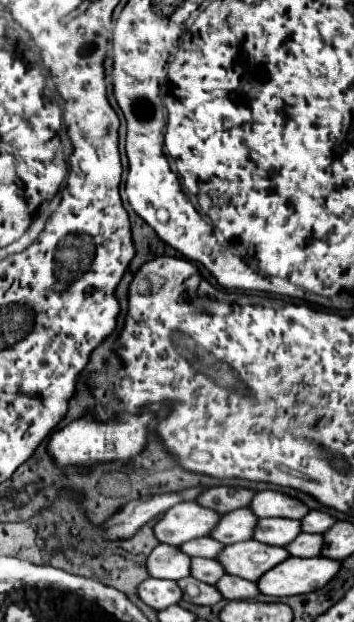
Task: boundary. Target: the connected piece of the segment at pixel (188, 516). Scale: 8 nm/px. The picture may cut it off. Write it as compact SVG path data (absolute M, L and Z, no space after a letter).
M180 502L154 524L154 536L162 544L180 546L186 540L208 536L218 524L218 518L218 512L202 508L196 502Z

